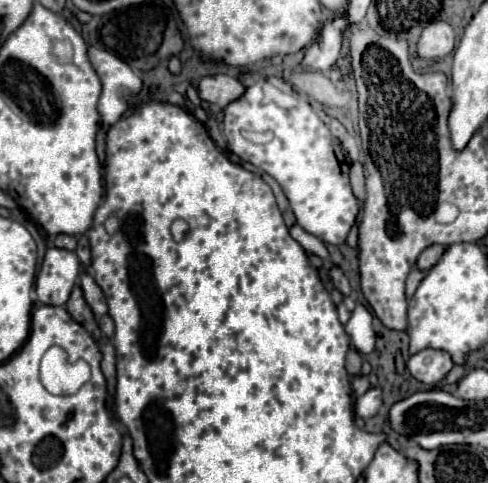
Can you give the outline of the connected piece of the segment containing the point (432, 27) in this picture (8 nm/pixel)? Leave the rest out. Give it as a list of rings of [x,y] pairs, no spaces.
[[[434,21],[430,23],[420,39],[418,39],[418,49],[416,55],[420,59],[442,59],[454,49],[454,29],[446,21]]]

